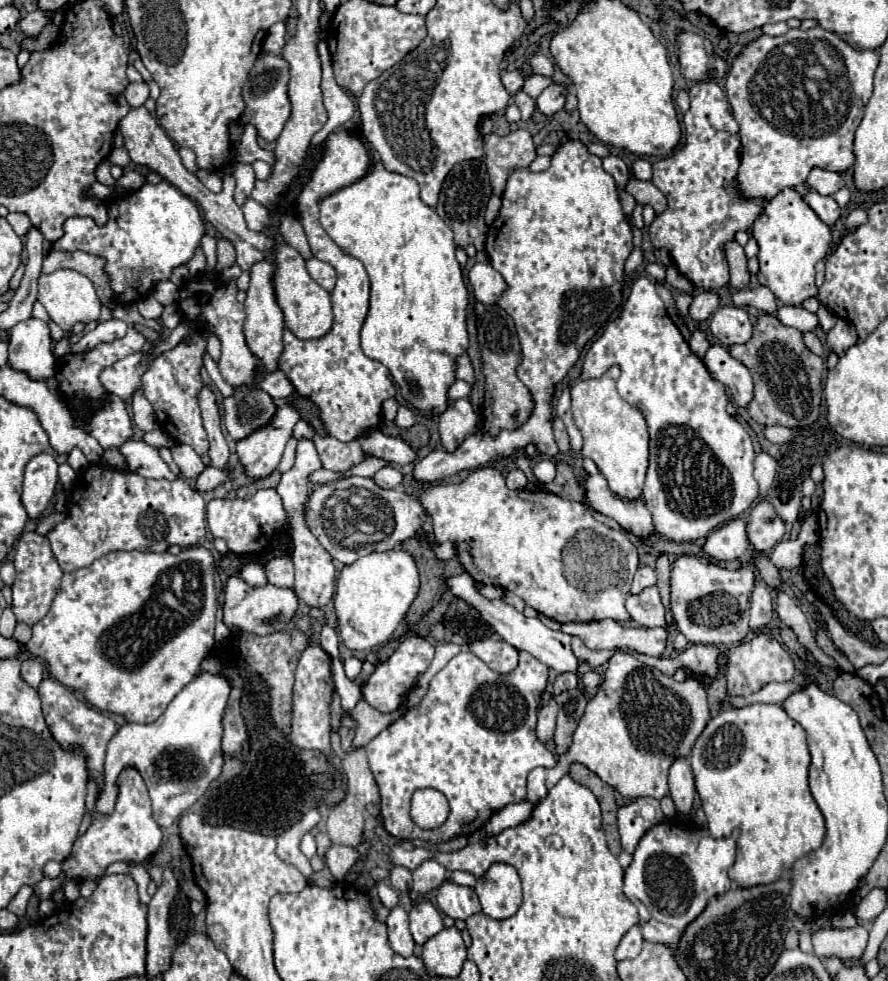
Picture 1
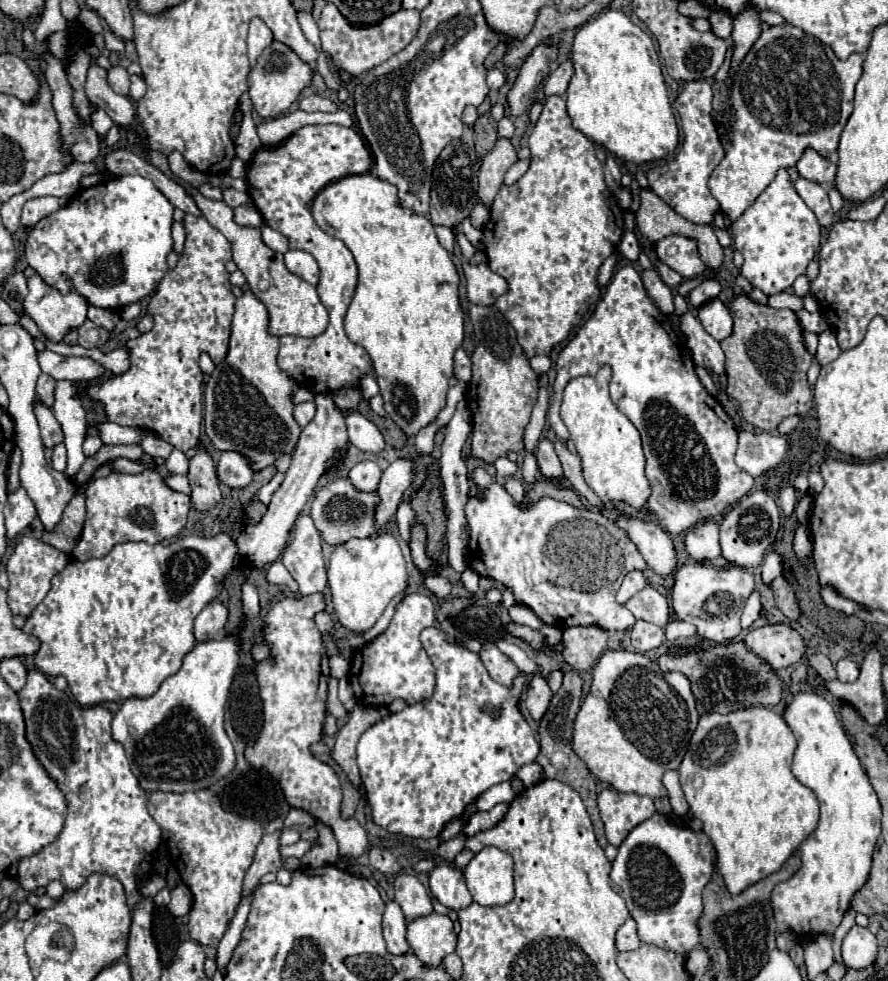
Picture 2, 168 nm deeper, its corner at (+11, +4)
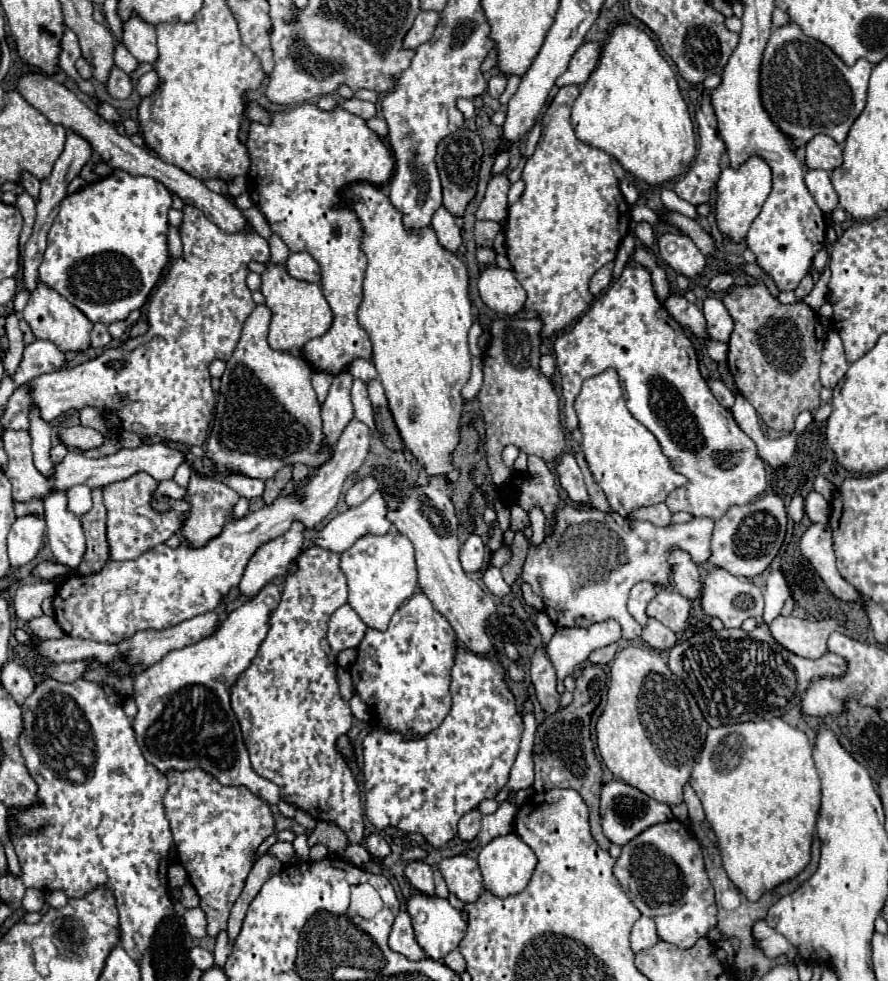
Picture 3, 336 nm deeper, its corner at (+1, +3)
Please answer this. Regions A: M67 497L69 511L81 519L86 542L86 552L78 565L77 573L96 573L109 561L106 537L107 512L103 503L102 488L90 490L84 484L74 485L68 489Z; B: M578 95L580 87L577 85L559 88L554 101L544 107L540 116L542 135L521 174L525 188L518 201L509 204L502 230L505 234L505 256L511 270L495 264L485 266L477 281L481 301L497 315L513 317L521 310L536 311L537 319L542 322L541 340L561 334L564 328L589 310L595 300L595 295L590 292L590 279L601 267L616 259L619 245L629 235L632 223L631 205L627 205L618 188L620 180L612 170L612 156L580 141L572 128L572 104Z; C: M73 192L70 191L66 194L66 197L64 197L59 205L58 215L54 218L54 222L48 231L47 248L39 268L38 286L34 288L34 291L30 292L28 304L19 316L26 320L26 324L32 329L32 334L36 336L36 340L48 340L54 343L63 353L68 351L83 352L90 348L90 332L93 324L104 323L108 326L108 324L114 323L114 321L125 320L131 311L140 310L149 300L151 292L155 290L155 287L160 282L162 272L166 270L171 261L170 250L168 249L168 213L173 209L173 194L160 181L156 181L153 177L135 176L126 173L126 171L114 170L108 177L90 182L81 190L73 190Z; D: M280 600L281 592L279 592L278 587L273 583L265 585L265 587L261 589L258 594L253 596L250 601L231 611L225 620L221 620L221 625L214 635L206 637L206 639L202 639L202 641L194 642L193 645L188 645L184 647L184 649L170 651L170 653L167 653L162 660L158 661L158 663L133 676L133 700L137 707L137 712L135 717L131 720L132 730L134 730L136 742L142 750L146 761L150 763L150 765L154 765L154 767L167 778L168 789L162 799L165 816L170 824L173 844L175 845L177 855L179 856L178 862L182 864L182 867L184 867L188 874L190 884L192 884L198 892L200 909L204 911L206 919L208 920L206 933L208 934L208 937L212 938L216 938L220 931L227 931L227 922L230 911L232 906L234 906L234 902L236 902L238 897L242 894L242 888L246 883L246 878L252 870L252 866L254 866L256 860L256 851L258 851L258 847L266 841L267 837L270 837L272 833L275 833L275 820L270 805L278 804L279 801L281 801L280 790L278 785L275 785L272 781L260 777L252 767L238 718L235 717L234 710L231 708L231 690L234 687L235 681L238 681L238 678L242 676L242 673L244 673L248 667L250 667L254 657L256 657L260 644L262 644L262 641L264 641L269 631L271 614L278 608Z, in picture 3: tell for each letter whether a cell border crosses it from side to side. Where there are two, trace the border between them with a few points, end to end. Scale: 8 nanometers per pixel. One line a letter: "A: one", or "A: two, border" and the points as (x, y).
A: two, border (91, 490), (92, 505), (80, 517)
B: two, border (511, 270), (513, 276), (525, 292), (523, 309)
C: two, border (39, 282), (48, 284), (55, 291), (59, 292), (93, 323)
D: two, border (165, 775), (174, 769), (181, 771), (199, 768), (222, 784), (246, 786), (269, 805)

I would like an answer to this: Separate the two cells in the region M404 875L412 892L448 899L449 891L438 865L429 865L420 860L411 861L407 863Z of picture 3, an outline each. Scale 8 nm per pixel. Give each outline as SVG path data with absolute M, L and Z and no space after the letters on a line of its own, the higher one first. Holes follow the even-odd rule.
M420 860L408 862L404 875L412 892L423 893L428 897L435 896L435 883L431 864L429 865Z
M432 865L433 868L433 879L435 883L435 896L441 897L442 899L448 899L449 891L446 886L446 882L444 882L444 878L439 870L439 866Z

